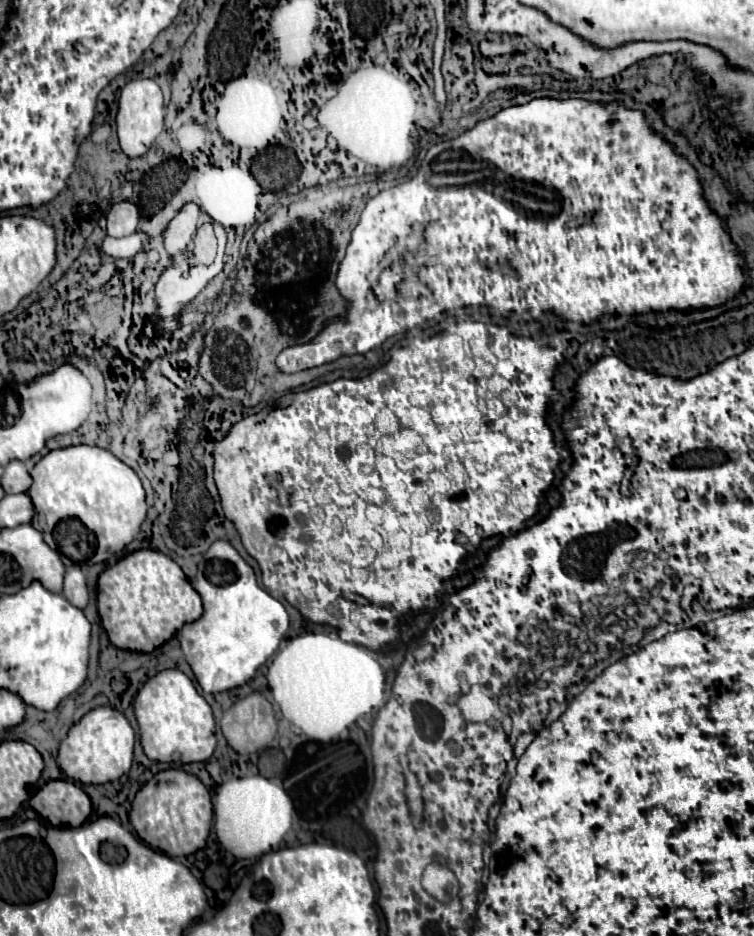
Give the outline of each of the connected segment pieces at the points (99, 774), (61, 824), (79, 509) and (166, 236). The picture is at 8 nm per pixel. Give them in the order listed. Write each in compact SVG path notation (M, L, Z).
M99 706L87 712L61 742L57 764L65 776L79 784L105 784L121 778L129 772L133 762L135 732L127 718L109 706Z
M69 780L47 782L29 804L39 816L57 828L77 828L91 814L89 796Z
M85 444L51 450L33 466L31 474L33 486L27 494L33 500L37 516L43 516L49 528L63 518L79 518L97 536L99 550L89 564L105 562L139 534L147 514L145 490L141 480L135 478L135 470L115 458L109 450Z
M189 202L185 206L181 206L179 214L167 224L167 228L161 232L163 234L163 242L169 254L173 252L181 252L191 244L193 234L197 232L197 218L199 218L199 206Z

